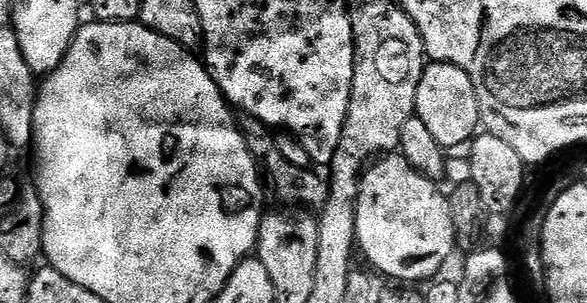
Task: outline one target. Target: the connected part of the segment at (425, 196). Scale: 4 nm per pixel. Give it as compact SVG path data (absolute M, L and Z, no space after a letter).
M403 156L381 157L379 160L373 161L371 165L365 169L360 179L360 190L356 194L356 240L359 253L362 252L368 257L369 263L367 262L367 265L379 271L385 279L397 278L397 280L400 281L397 283L400 284L420 284L416 282L422 281L421 283L423 283L425 280L435 279L437 275L443 271L440 269L443 268L444 261L451 256L452 250L455 251L457 249L454 220L452 219L452 213L450 212L450 204L448 203L446 194L443 194L436 186L439 185L431 178L423 178L421 174L419 174L419 172L403 158Z

